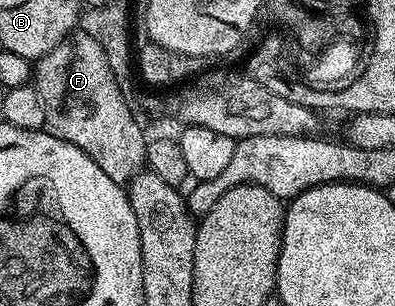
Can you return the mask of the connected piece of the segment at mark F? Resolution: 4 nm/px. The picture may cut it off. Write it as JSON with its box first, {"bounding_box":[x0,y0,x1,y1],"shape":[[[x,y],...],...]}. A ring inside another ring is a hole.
{"bounding_box":[31,33,147,184],"shape":[[[74,33],[55,45],[55,49],[36,60],[31,86],[43,101],[44,130],[83,149],[111,181],[128,184],[142,168],[147,135],[141,132],[138,116],[131,113],[111,65],[107,65],[107,53],[103,53],[103,45],[95,37]]]}

